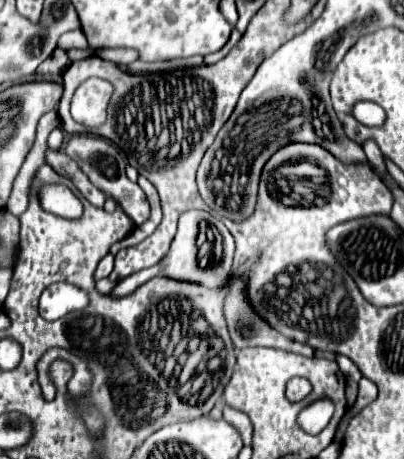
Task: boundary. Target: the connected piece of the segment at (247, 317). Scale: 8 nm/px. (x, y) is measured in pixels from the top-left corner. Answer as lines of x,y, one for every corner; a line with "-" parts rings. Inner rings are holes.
233,277
225,299
224,317
229,327
233,346
237,350
251,346
273,346
289,352
311,356
311,348
301,342
291,342
291,338
277,334
277,330
263,320
251,306
246,296
246,284
240,277

